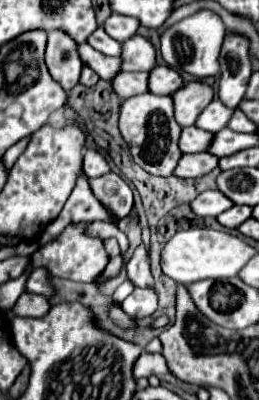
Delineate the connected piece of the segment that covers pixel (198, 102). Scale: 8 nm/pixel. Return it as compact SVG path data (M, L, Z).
M187 82L173 94L175 102L175 120L179 126L195 126L197 116L213 100L213 88L205 82Z

